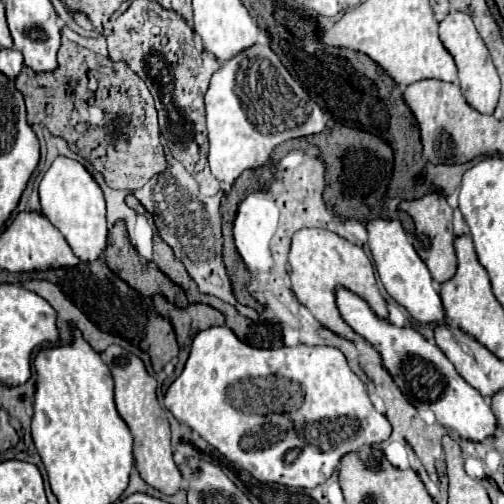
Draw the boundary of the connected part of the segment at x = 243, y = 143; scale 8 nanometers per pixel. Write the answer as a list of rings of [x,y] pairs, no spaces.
[[[253,44],[225,62],[209,82],[205,92],[205,112],[209,130],[209,168],[211,174],[225,184],[233,184],[241,172],[257,170],[271,162],[271,152],[285,140],[321,132],[327,124],[326,112],[293,80],[269,44]]]

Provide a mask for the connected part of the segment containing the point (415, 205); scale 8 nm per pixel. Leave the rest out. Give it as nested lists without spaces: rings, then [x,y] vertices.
[[[431,192],[417,200],[403,200],[399,204],[399,208],[409,212],[409,216],[415,222],[415,250],[421,256],[421,260],[427,264],[433,280],[439,284],[449,280],[455,274],[457,260],[455,260],[455,252],[453,252],[453,238],[455,238],[453,226],[451,226],[453,210],[447,204],[447,200],[443,196],[439,196],[437,192]]]

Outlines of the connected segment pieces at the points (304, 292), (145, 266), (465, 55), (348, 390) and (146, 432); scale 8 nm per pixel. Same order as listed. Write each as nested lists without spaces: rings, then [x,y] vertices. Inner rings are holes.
[[[303,228],[299,232],[293,234],[291,238],[291,248],[289,248],[289,278],[291,278],[291,290],[297,296],[297,300],[329,330],[333,330],[335,334],[347,338],[347,340],[361,340],[361,336],[357,336],[355,332],[351,332],[351,328],[343,322],[343,318],[339,316],[339,310],[335,308],[335,286],[341,284],[349,290],[353,290],[355,294],[359,294],[363,300],[367,300],[373,308],[373,312],[377,316],[387,318],[387,308],[385,308],[385,300],[377,288],[377,280],[375,280],[375,272],[371,266],[371,260],[367,258],[367,254],[353,242],[341,238],[339,234],[325,230],[325,228]]]
[[[123,220],[115,222],[113,228],[109,230],[109,240],[107,240],[107,248],[105,248],[105,262],[117,276],[127,280],[127,284],[131,284],[131,288],[135,288],[139,292],[143,292],[143,294],[163,294],[179,308],[185,308],[189,304],[187,296],[185,296],[185,292],[179,284],[175,284],[167,274],[163,274],[153,262],[147,262],[137,254],[135,246],[129,242],[129,234],[127,234],[127,228],[125,228]]]
[[[451,10],[445,16],[445,20],[439,22],[439,38],[441,38],[443,46],[451,52],[451,56],[453,56],[453,60],[457,64],[459,84],[461,84],[465,100],[475,110],[479,110],[481,114],[493,114],[500,97],[501,80],[499,74],[497,74],[497,68],[495,68],[495,64],[491,60],[491,54],[489,54],[483,38],[479,36],[471,16],[467,16],[465,12]]]
[[[211,326],[203,332],[199,332],[195,338],[193,338],[193,344],[191,344],[191,354],[189,354],[189,360],[181,372],[181,376],[167,388],[165,396],[163,396],[163,404],[165,408],[175,416],[177,422],[183,422],[185,426],[189,426],[191,430],[195,430],[201,438],[205,438],[215,450],[219,450],[223,456],[227,456],[231,462],[239,464],[243,470],[247,470],[253,478],[257,478],[259,482],[277,482],[277,484],[283,484],[283,486],[293,486],[293,488],[315,488],[319,484],[323,484],[331,474],[333,470],[339,466],[339,460],[343,454],[347,452],[353,452],[353,450],[359,450],[361,446],[373,446],[373,444],[379,444],[383,440],[387,440],[391,436],[391,424],[389,420],[379,414],[369,396],[367,396],[367,390],[365,390],[365,384],[357,378],[357,374],[353,374],[353,370],[349,368],[345,356],[341,350],[337,348],[331,348],[331,346],[295,346],[295,348],[273,348],[273,350],[263,350],[263,348],[253,348],[245,342],[241,342],[231,328],[227,326]],[[249,434],[255,434],[259,438],[253,438],[253,440],[263,440],[263,448],[249,448],[249,450],[243,450],[241,448],[241,440]],[[309,440],[319,440],[319,446],[311,444]]]
[[[119,344],[107,346],[107,350],[101,352],[101,360],[109,366],[113,380],[115,380],[115,404],[119,416],[125,420],[133,434],[133,456],[135,456],[135,468],[139,476],[153,486],[155,490],[163,494],[175,494],[181,490],[181,476],[179,468],[173,462],[173,450],[171,450],[171,432],[169,422],[165,416],[163,422],[163,408],[157,402],[157,382],[147,372],[143,360],[131,352],[127,352]]]

